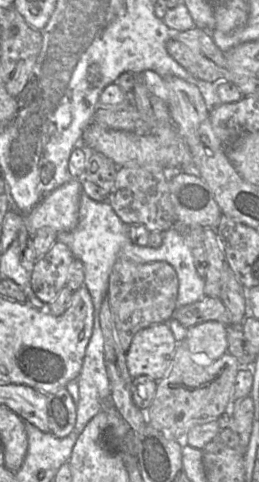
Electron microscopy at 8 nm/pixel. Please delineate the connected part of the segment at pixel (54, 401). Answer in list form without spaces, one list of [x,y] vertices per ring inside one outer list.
[[[66,387],[46,395],[50,433],[57,438],[64,438],[75,428],[76,404]]]

